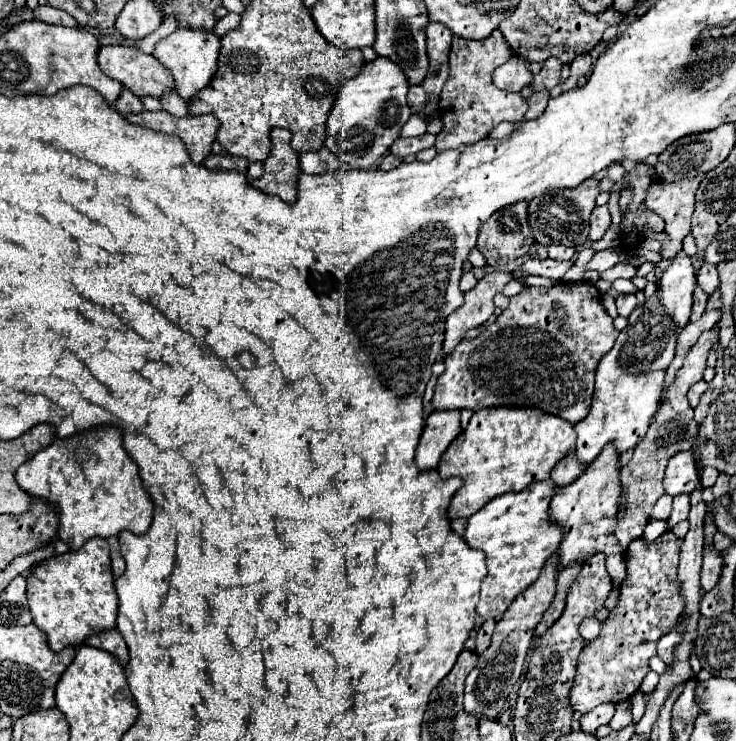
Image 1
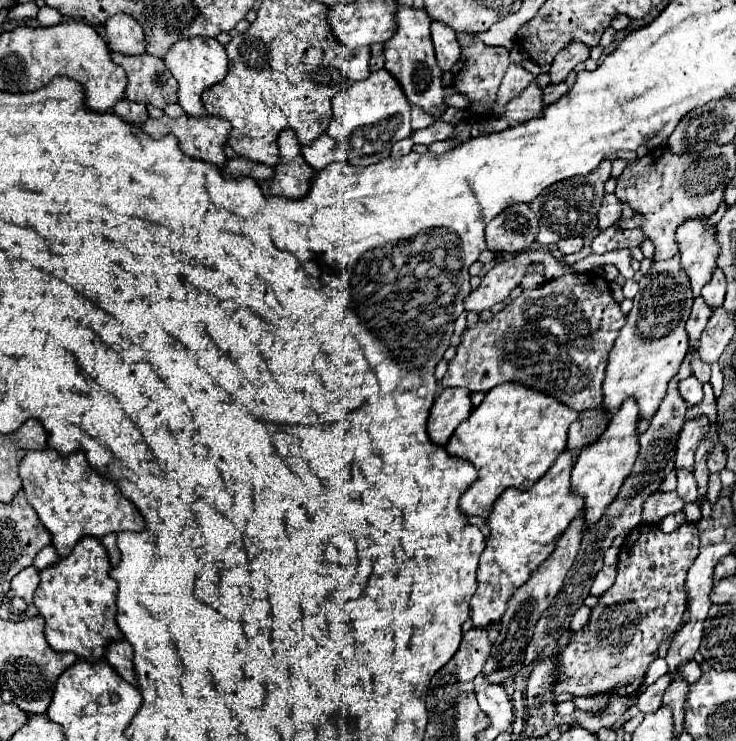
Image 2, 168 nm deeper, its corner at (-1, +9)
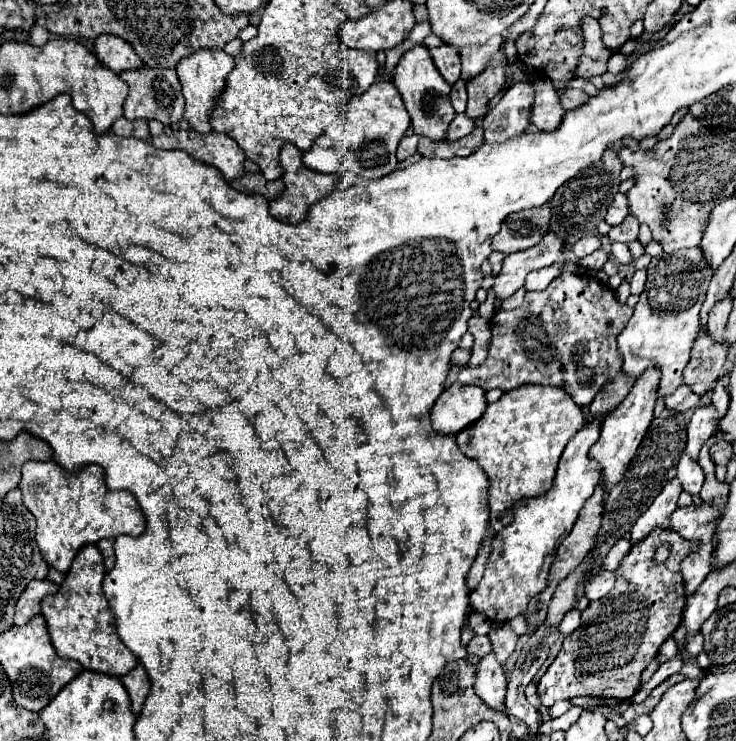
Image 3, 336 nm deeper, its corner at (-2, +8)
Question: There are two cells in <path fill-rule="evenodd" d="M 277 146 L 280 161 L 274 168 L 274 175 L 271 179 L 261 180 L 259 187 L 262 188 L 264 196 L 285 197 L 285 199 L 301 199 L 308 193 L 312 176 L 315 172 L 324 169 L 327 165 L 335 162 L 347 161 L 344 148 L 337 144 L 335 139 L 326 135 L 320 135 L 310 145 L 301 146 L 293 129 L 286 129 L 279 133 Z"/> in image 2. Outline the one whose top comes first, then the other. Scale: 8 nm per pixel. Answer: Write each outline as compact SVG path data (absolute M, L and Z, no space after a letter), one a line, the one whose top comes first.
M293 129L279 133L277 146L280 161L274 168L271 179L261 180L259 187L264 196L285 197L285 199L301 199L308 193L315 170L306 163L301 152L301 145Z
M326 132L310 145L301 146L301 152L306 163L315 172L331 163L347 161L344 148L341 148L335 139L326 135Z

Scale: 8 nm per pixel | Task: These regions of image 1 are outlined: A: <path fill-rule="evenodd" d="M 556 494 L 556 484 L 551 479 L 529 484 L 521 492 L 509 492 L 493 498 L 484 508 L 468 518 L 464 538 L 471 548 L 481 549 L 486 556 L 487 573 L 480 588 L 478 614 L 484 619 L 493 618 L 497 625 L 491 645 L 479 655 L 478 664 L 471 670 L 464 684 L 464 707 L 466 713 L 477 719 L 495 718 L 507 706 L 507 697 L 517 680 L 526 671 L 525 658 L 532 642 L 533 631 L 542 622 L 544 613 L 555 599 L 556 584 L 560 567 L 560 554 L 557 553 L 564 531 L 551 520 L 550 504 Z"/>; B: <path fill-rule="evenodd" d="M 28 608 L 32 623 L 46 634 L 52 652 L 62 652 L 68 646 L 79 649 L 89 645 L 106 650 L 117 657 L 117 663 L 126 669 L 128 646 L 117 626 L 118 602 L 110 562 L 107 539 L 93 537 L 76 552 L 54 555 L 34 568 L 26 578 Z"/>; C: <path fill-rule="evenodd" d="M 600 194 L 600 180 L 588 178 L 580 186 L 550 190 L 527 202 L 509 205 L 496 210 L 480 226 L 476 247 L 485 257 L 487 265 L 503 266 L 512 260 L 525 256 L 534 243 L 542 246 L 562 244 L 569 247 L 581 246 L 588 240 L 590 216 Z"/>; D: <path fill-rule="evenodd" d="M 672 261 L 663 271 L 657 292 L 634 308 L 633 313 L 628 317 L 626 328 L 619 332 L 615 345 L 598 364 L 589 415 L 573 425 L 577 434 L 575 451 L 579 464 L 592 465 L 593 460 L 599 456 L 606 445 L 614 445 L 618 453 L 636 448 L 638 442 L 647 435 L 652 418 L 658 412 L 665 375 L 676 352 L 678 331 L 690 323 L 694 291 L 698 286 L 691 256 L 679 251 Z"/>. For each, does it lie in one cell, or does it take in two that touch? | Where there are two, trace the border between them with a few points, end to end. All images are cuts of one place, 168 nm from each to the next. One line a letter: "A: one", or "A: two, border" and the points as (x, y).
A: two, border (556, 553), (543, 564), (536, 580), (510, 602), (498, 621)
B: two, border (115, 629), (102, 630), (90, 635), (85, 640), (86, 644)
C: two, border (528, 203), (526, 207), (527, 223), (535, 242)
D: two, border (657, 290), (661, 309), (672, 318), (678, 330)

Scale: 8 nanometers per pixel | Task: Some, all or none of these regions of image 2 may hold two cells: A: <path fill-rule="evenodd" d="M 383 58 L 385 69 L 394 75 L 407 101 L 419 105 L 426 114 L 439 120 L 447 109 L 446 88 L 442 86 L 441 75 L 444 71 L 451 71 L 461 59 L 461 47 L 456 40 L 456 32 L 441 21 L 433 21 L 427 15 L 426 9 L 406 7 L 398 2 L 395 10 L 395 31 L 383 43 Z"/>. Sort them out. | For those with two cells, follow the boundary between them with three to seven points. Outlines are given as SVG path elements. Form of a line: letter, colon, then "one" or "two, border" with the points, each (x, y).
A: two, border (432, 19), (430, 37), (434, 56), (436, 64), (443, 71)

